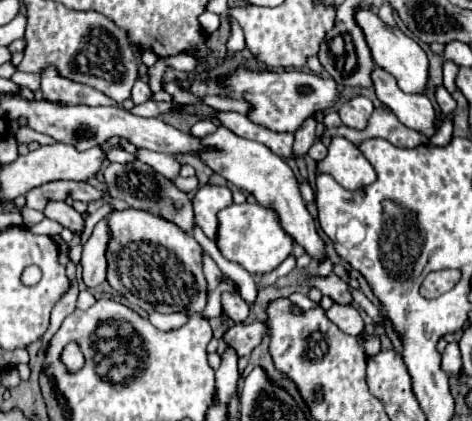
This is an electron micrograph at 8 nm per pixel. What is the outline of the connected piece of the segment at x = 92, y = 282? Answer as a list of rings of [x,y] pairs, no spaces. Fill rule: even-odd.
[[[103,218],[95,224],[93,234],[83,246],[81,266],[83,266],[83,282],[87,288],[95,288],[105,280],[107,262],[105,262],[105,246],[109,246],[109,226]]]

